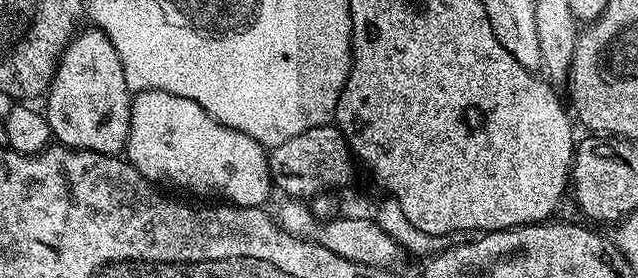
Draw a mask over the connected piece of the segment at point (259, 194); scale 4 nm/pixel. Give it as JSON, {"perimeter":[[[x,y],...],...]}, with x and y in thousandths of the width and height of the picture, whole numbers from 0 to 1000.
{"perimeter":[[[221,324],[207,349],[205,457],[196,568],[238,662],[276,669],[277,680],[295,683],[299,698],[313,698],[318,709],[313,716],[348,719],[365,741],[412,741],[417,712],[428,698],[418,561],[420,543],[408,511],[346,450],[312,374],[303,374],[303,360],[290,360],[290,345],[271,345],[271,331],[251,324]]]}

